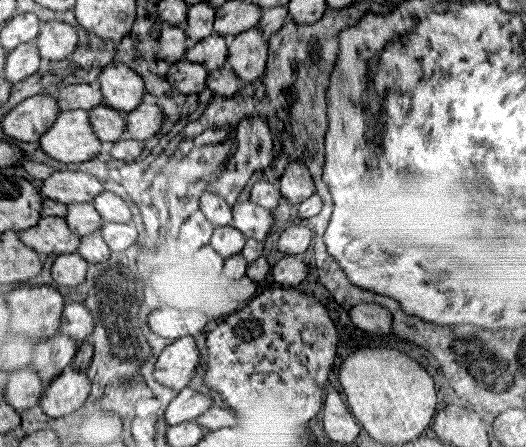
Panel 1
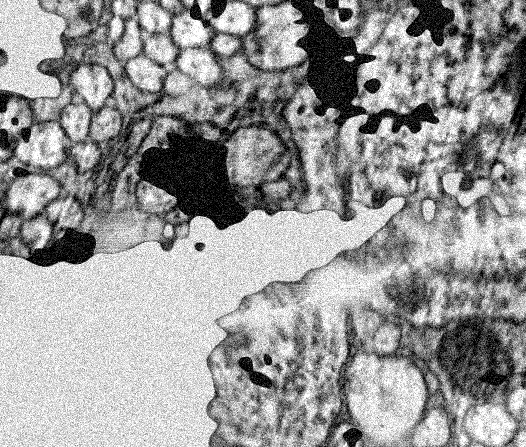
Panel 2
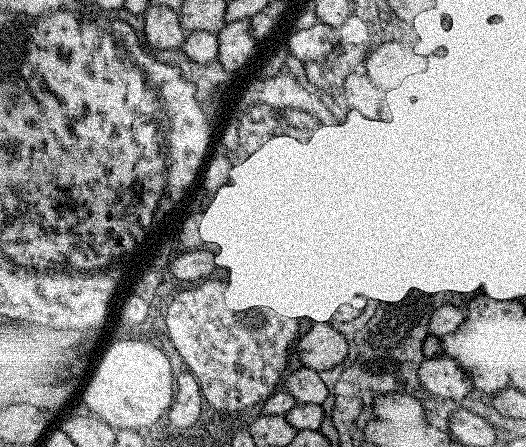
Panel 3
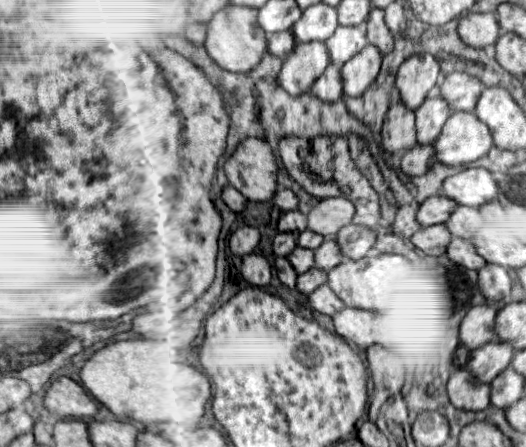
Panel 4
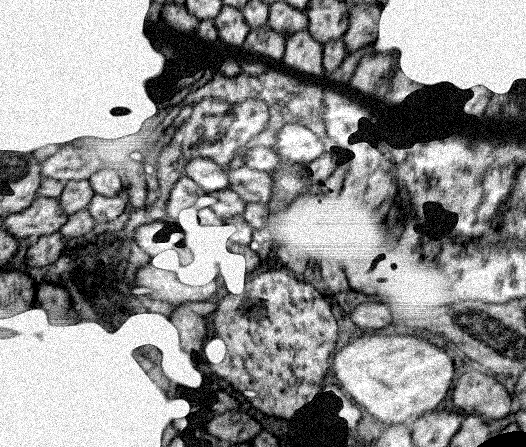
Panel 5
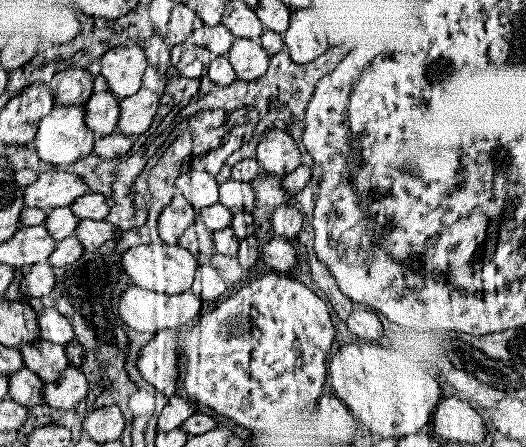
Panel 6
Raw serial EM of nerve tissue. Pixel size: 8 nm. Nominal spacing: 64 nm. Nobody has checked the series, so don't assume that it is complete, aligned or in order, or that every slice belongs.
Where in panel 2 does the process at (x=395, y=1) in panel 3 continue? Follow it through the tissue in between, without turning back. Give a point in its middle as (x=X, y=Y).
(x=75, y=6)

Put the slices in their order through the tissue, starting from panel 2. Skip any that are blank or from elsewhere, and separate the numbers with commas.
2, 4, 6, 5, 1, 3

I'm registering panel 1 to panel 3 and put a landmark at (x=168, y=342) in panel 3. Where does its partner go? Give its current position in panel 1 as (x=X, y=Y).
(x=342, y=350)

